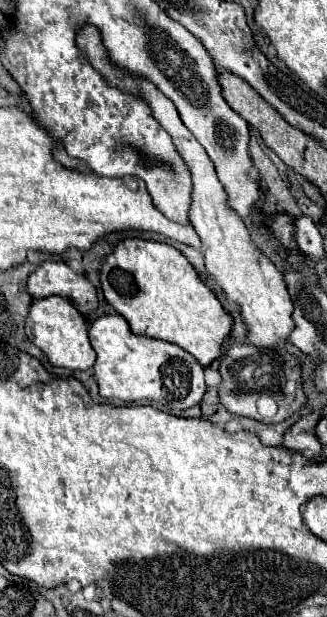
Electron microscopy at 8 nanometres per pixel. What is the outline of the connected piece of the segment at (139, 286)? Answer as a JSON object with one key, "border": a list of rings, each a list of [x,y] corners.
{"border":[[[139,237],[123,239],[115,245],[115,249],[103,259],[101,265],[101,289],[105,295],[105,301],[127,319],[131,331],[135,335],[147,335],[163,341],[171,341],[185,351],[189,351],[203,367],[207,367],[213,359],[221,355],[221,345],[227,339],[231,331],[231,315],[225,313],[213,291],[199,279],[197,271],[191,267],[191,263],[173,247],[157,241],[145,241]]]}

